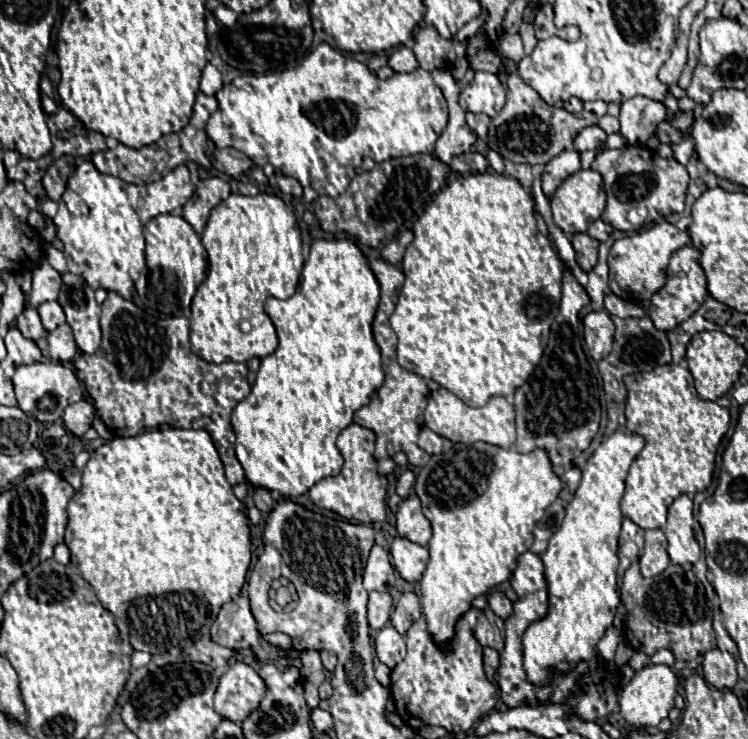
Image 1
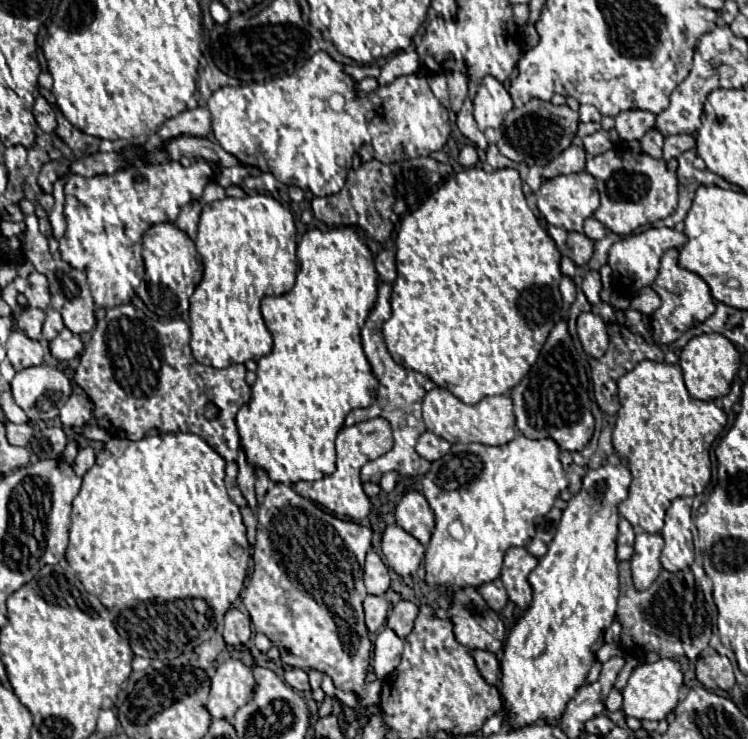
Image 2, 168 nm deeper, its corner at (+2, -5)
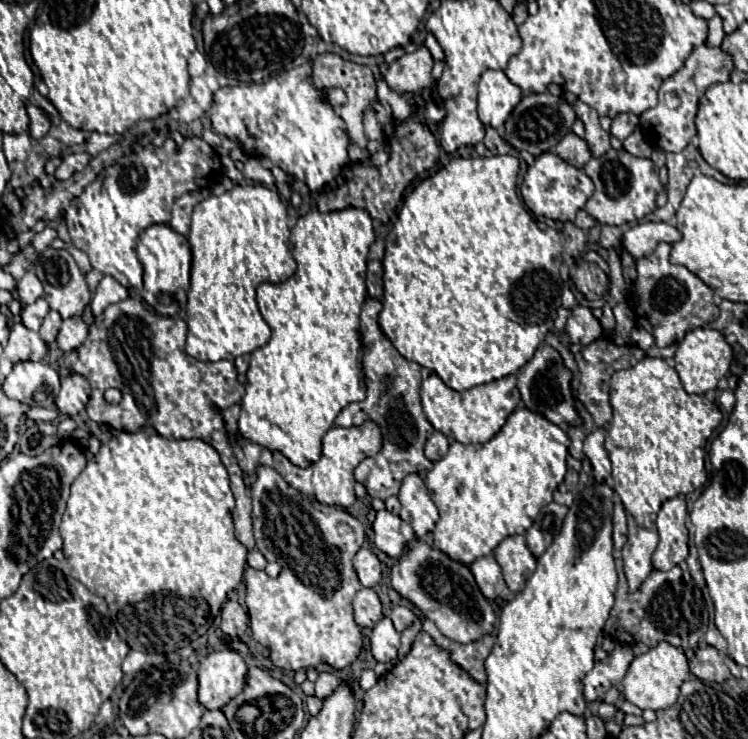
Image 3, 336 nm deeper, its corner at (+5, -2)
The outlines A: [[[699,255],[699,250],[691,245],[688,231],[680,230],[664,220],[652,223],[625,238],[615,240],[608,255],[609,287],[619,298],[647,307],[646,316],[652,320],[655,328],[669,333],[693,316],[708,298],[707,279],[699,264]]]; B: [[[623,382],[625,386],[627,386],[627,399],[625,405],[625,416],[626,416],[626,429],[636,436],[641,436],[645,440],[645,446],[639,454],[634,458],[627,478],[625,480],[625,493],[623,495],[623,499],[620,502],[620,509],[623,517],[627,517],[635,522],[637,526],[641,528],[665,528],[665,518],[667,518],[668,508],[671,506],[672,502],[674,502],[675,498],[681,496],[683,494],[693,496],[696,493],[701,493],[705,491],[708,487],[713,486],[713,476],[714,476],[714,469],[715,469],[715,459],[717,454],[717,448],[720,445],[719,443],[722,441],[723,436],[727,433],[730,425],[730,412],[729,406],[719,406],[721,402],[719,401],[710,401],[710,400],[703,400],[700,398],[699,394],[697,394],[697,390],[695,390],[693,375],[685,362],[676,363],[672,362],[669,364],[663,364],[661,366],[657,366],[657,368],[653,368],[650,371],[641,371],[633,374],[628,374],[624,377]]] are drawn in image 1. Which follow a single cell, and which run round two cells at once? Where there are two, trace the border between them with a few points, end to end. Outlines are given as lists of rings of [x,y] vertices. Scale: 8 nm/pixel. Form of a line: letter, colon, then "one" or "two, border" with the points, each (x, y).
A: two, border (690, 245), (679, 247), (670, 256), (665, 269), (664, 283), (650, 298), (648, 306)
B: one

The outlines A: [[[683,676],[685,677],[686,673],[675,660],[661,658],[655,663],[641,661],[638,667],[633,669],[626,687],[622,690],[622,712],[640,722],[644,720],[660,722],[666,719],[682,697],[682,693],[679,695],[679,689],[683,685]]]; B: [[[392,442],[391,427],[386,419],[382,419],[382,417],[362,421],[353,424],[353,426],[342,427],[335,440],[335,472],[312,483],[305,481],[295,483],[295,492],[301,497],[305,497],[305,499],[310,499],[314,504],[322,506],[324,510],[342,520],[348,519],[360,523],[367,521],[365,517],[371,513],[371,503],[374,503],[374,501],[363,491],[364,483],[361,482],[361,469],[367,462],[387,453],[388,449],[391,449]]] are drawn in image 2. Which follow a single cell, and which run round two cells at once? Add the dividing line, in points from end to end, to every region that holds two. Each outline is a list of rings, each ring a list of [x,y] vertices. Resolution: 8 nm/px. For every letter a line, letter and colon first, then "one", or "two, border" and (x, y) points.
A: one
B: one

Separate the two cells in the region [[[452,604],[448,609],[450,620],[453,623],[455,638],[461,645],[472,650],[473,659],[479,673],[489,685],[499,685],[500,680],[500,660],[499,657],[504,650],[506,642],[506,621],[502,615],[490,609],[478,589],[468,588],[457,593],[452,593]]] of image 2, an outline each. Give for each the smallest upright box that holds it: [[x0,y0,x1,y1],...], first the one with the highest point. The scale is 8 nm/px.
[[448,588,506,655],[472,649,500,685]]

